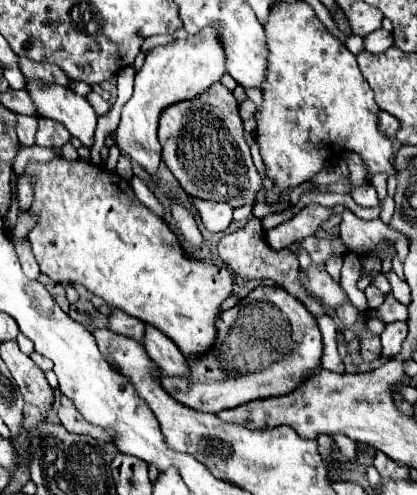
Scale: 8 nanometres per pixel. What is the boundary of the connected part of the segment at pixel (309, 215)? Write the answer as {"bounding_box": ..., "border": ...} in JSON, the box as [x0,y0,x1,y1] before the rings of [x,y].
{"bounding_box":[265,205,333,251],"border":[[[323,205],[303,207],[295,217],[291,217],[289,221],[285,221],[265,233],[269,247],[275,251],[285,249],[285,247],[289,247],[289,243],[295,243],[295,241],[301,241],[301,239],[313,235],[321,227],[321,223],[331,217],[331,213],[333,213],[333,209],[323,207]]]}

